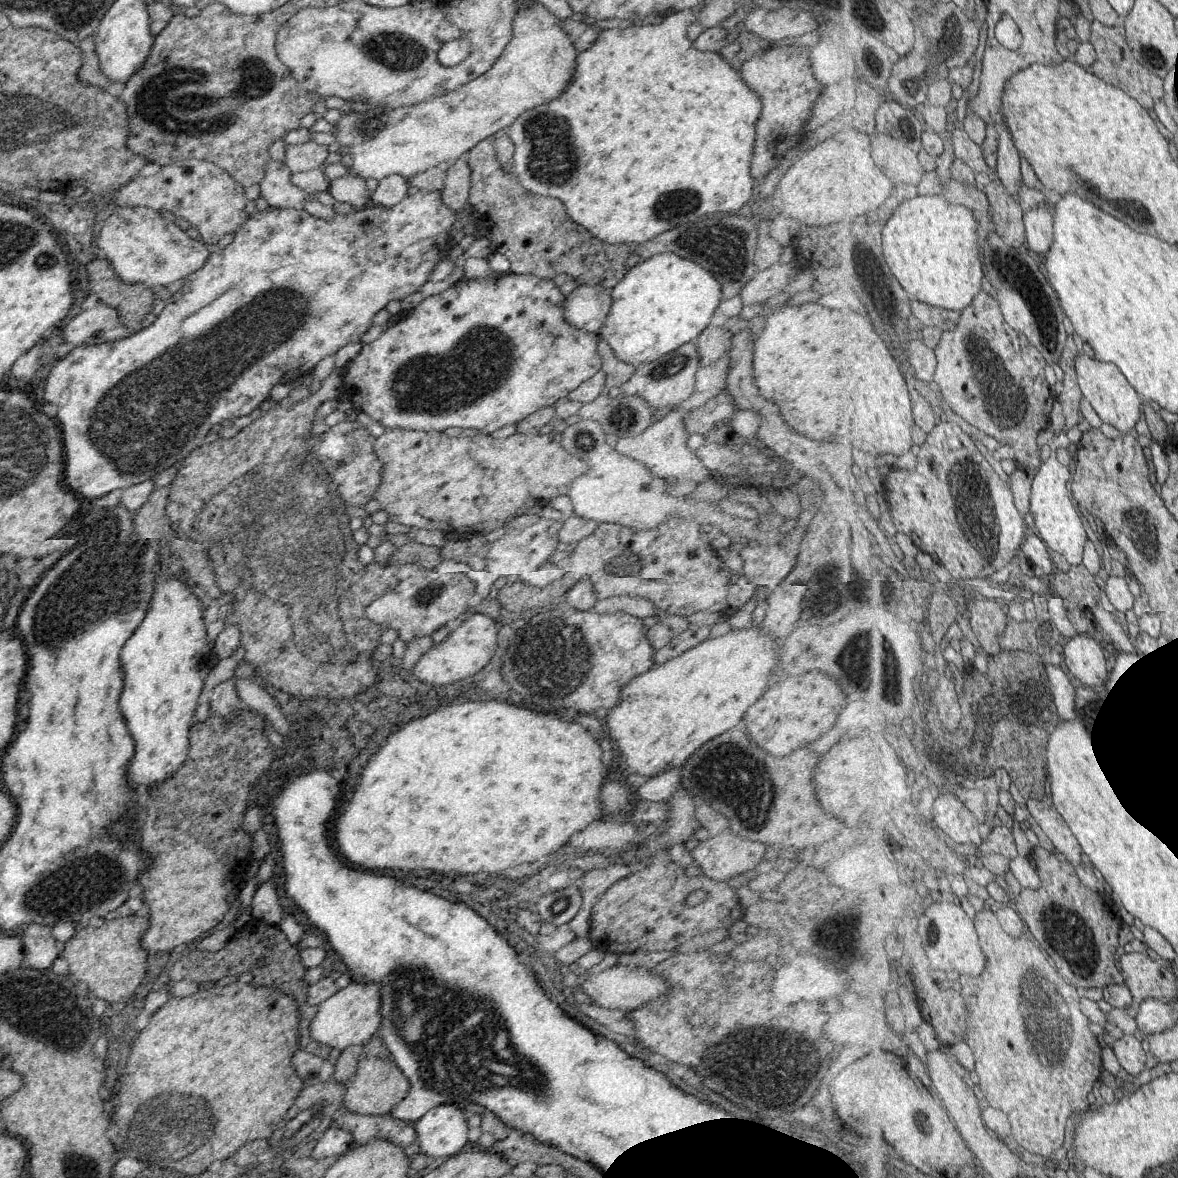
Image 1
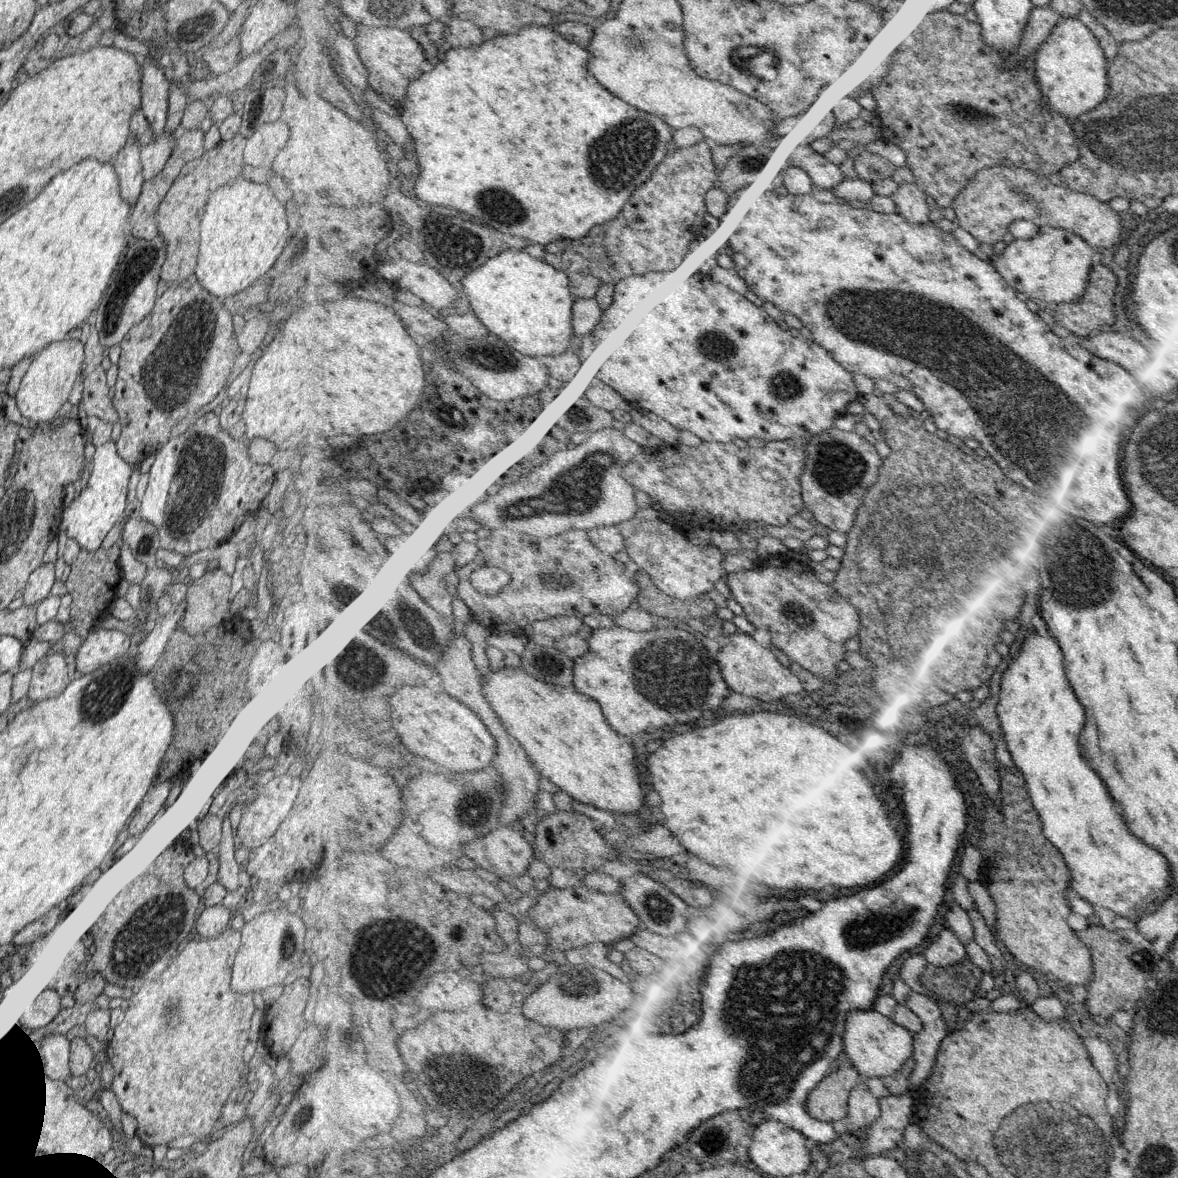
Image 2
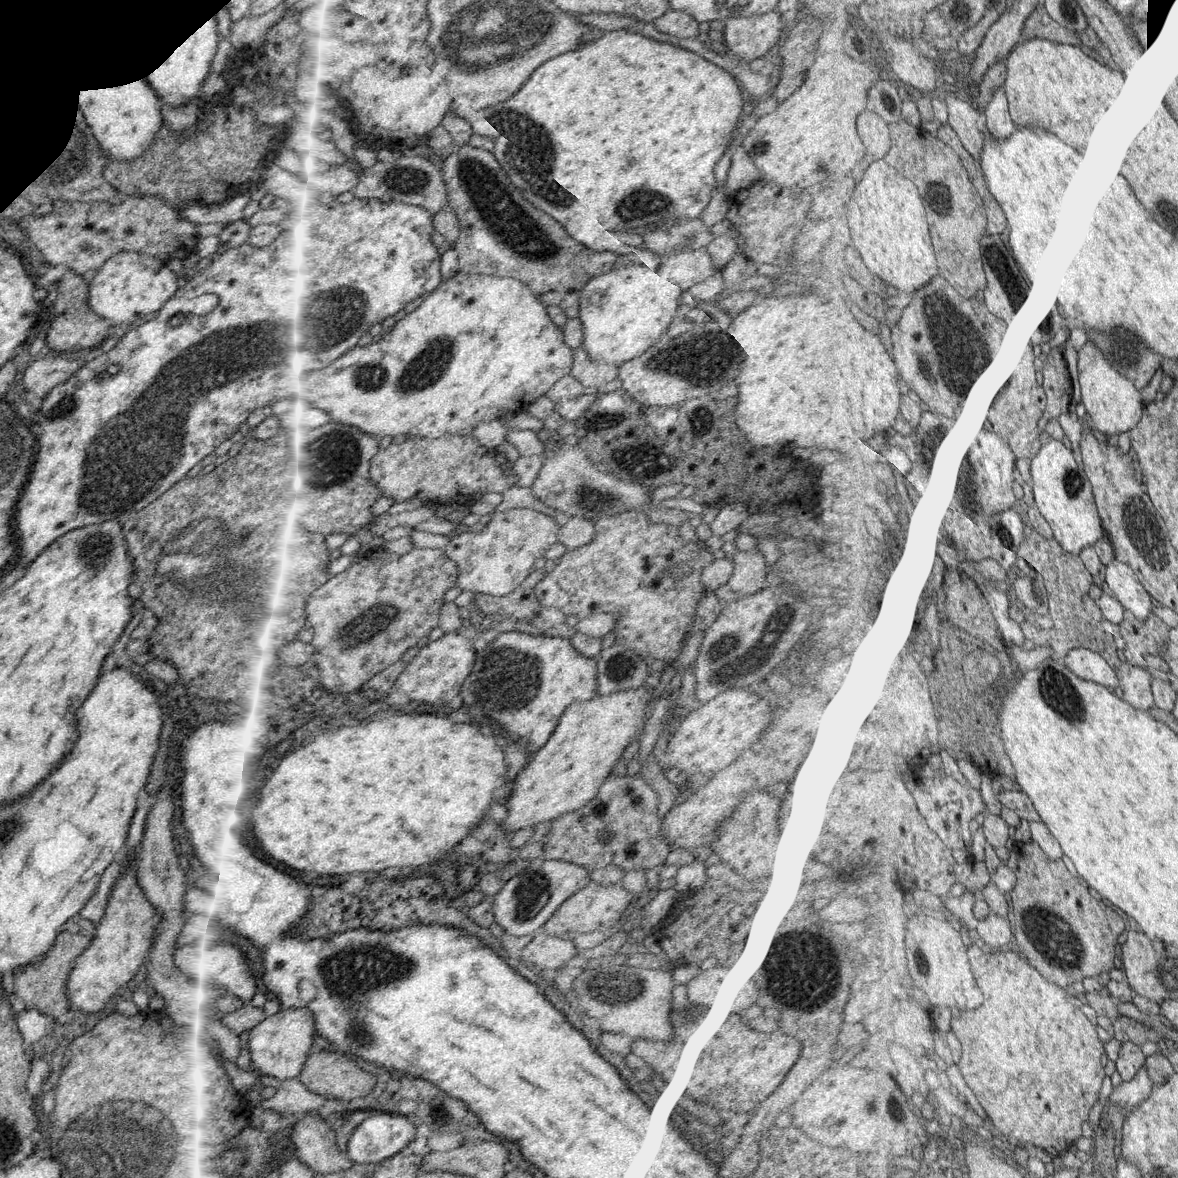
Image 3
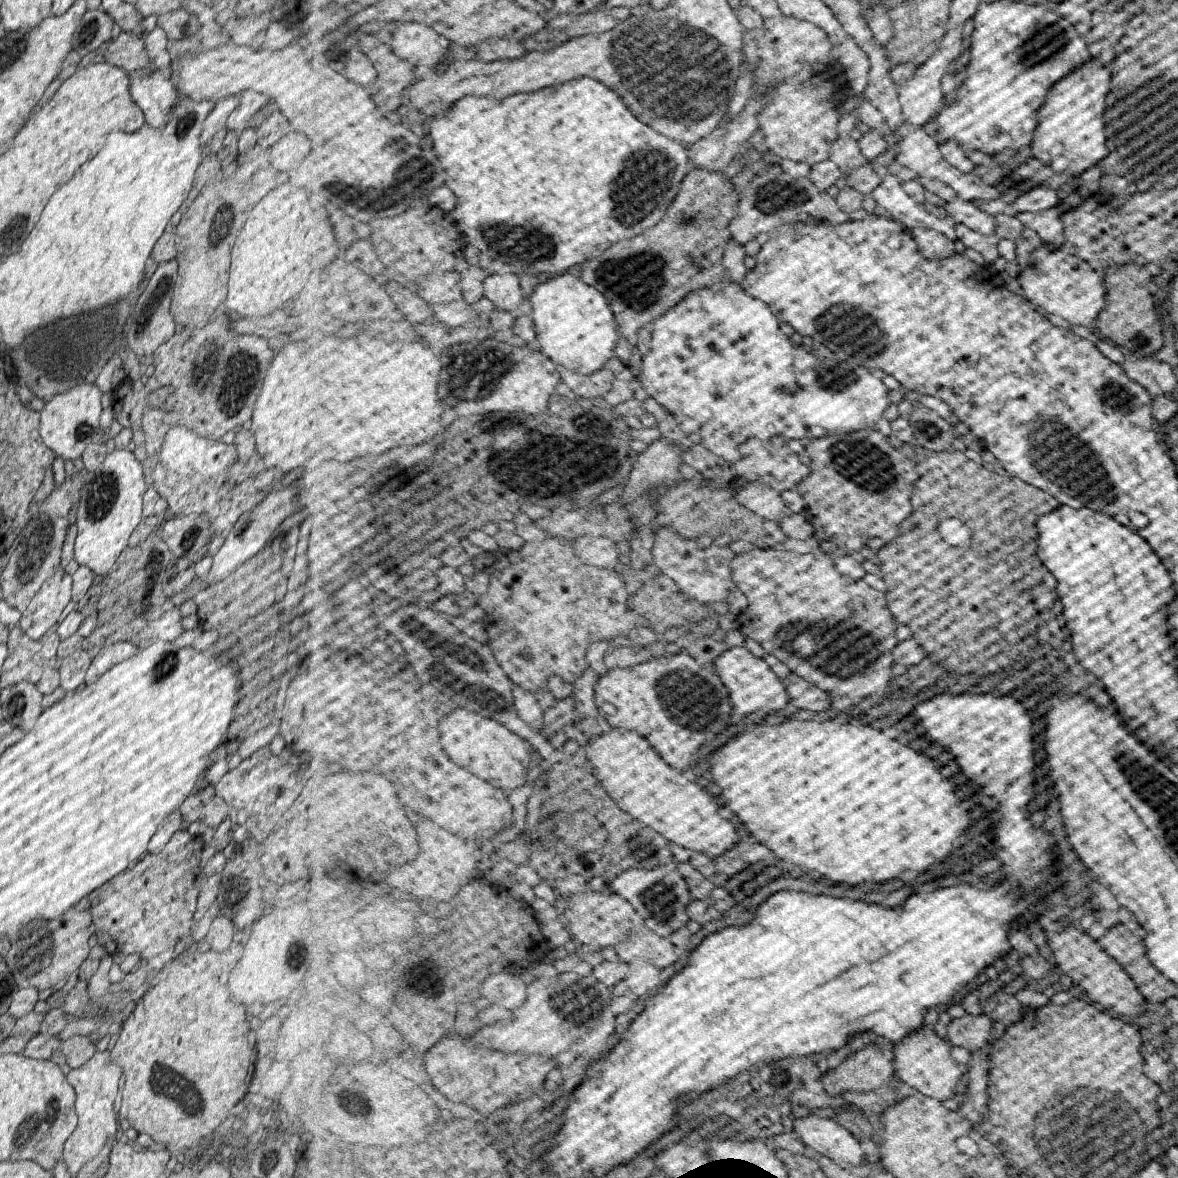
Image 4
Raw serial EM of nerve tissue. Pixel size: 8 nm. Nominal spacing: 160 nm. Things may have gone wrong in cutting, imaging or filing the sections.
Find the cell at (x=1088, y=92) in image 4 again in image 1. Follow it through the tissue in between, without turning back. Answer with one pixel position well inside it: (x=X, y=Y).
(x=123, y=40)

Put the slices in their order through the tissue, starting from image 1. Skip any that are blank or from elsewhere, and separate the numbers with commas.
1, 2, 3, 4

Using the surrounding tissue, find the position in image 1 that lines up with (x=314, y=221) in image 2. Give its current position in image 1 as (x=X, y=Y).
(x=844, y=233)

